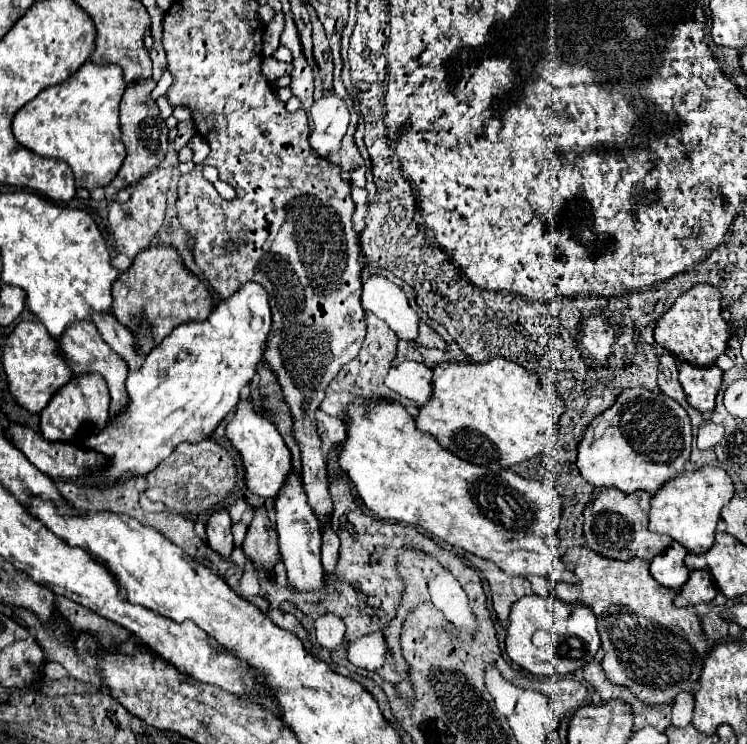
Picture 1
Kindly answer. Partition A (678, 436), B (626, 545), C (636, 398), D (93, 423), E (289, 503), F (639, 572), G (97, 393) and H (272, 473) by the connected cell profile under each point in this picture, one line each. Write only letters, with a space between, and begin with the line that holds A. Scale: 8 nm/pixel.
A C
B
D G
E
F
H

